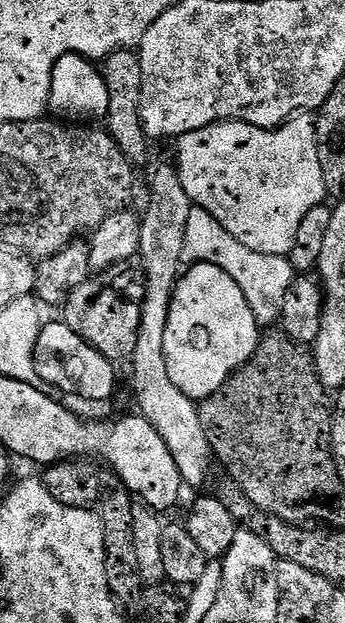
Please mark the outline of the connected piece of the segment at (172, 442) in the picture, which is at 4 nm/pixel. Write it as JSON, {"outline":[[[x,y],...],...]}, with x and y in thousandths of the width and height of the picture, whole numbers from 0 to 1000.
{"outline":[[[478,273],[449,286],[455,331],[449,347],[423,350],[409,363],[403,411],[420,438],[420,478],[409,485],[406,530],[400,531],[397,559],[380,576],[391,632],[409,655],[412,669],[423,671],[475,711],[484,713],[499,735],[519,751],[528,772],[548,782],[588,778],[617,746],[614,716],[597,689],[588,687],[580,657],[568,644],[525,628],[501,605],[499,589],[487,578],[487,526],[490,507],[501,498],[501,469],[513,459],[530,427],[533,379],[539,363],[513,360],[501,347],[525,353],[548,348],[557,332],[545,313],[525,300],[525,287],[510,279]]]}

